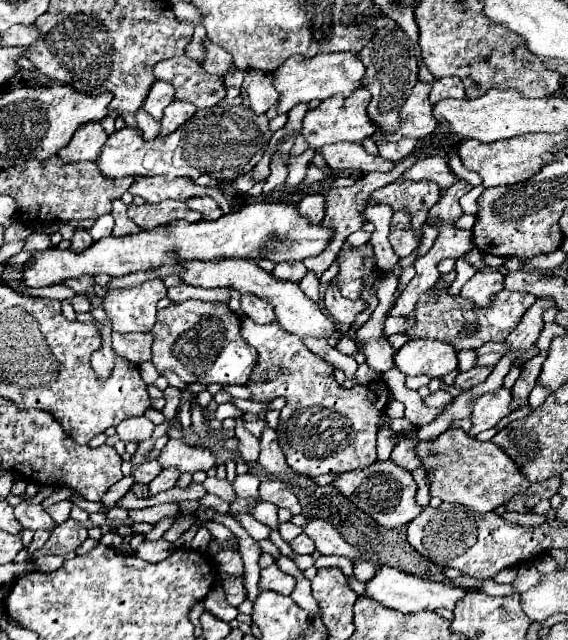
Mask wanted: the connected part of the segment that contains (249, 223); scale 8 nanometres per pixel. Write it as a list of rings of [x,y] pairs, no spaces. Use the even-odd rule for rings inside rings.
[[[248,204],[238,212],[230,212],[214,222],[176,222],[168,230],[142,230],[134,236],[106,236],[94,242],[88,250],[76,254],[72,250],[50,248],[36,252],[34,258],[24,268],[26,286],[52,286],[68,278],[78,278],[82,274],[96,276],[100,272],[108,276],[124,276],[138,270],[158,268],[172,258],[246,258],[258,260],[266,258],[272,262],[296,262],[324,252],[332,238],[332,228],[312,224],[308,218],[300,216],[296,206],[288,204]]]

